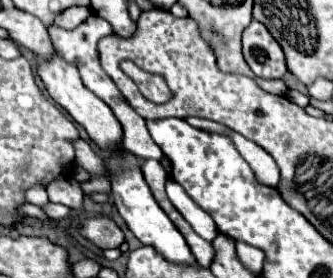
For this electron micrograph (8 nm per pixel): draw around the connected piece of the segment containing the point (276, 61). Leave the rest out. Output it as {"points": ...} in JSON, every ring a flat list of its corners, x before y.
{"points":[[255,19,243,31,243,57,257,77,281,79,289,71,281,45,277,45,267,27]]}

